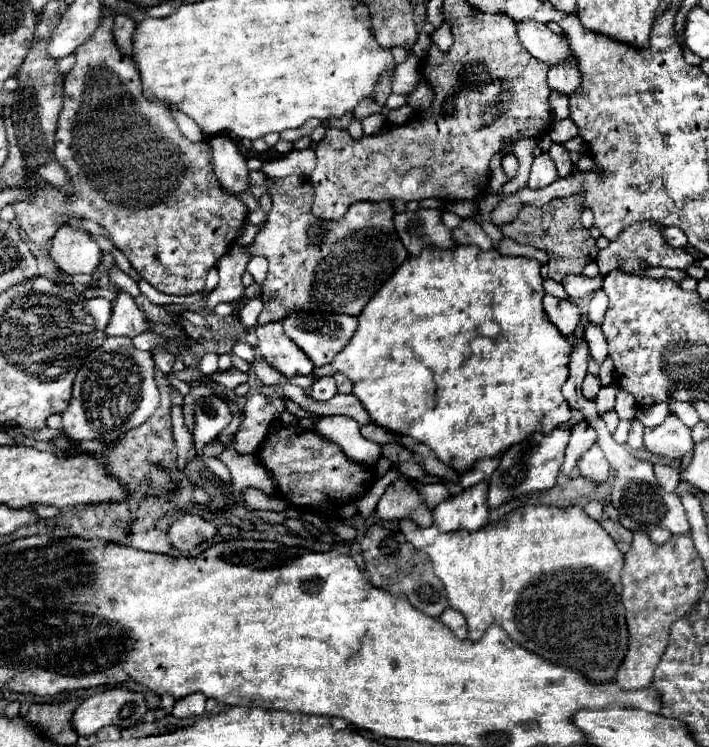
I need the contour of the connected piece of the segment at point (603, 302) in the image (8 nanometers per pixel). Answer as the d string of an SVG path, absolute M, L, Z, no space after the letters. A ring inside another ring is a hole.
M598 290L592 300L590 300L590 306L588 306L588 320L596 326L600 326L602 318L604 318L604 312L606 312L606 306L608 306L608 300L606 300L606 294L602 290Z

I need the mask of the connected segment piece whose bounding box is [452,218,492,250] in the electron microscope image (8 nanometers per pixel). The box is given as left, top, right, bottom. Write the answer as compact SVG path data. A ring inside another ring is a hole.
M472 218L462 220L460 226L456 230L452 230L452 236L458 244L476 244L482 250L490 250L492 248L492 240L484 234L484 230L480 228L478 222L474 222Z

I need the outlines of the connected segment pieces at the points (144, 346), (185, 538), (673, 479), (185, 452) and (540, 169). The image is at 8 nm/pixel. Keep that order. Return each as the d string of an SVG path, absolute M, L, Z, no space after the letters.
M144 332L144 334L136 336L136 338L132 340L132 344L134 344L136 348L140 348L140 350L152 350L154 346L162 346L164 340L166 340L164 336L158 336L158 334L154 334L154 332Z
M184 514L168 528L168 538L172 546L182 552L196 548L200 542L210 540L214 534L216 526L212 526L208 520L204 520L198 514Z
M654 464L654 474L658 484L666 490L666 492L676 492L676 486L680 482L680 474L676 468L668 466L668 464Z
M172 406L170 416L172 416L174 440L176 440L176 446L178 446L178 464L184 466L186 460L196 454L194 442L192 442L192 434L190 434L190 430L184 424L184 416L182 416L182 408L180 406Z
M548 152L538 154L532 162L532 168L530 168L528 186L530 188L544 188L544 186L552 184L554 180L558 180L558 174L554 168L554 162L550 160L550 154Z

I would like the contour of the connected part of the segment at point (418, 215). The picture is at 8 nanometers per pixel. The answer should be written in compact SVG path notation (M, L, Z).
M416 210L396 214L394 228L410 256L416 256L426 246L450 248L454 244L450 230L440 222L440 210Z

